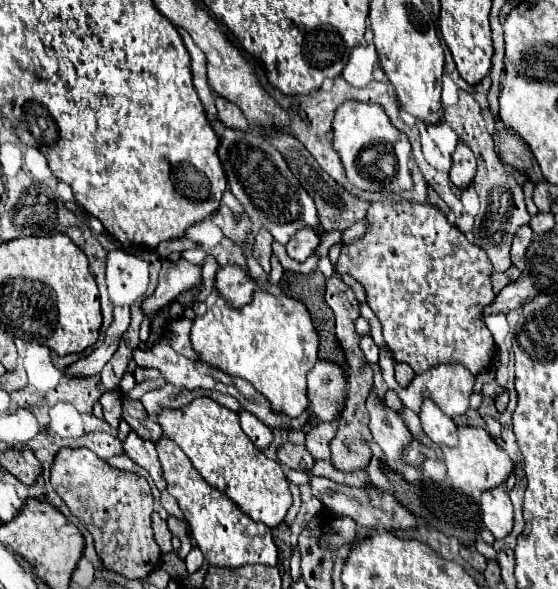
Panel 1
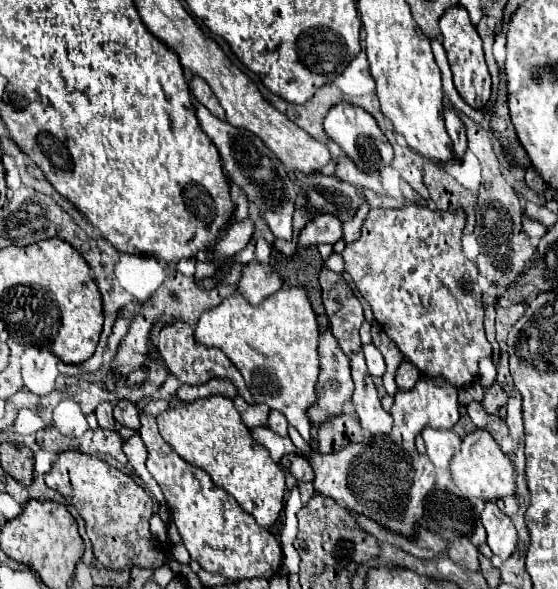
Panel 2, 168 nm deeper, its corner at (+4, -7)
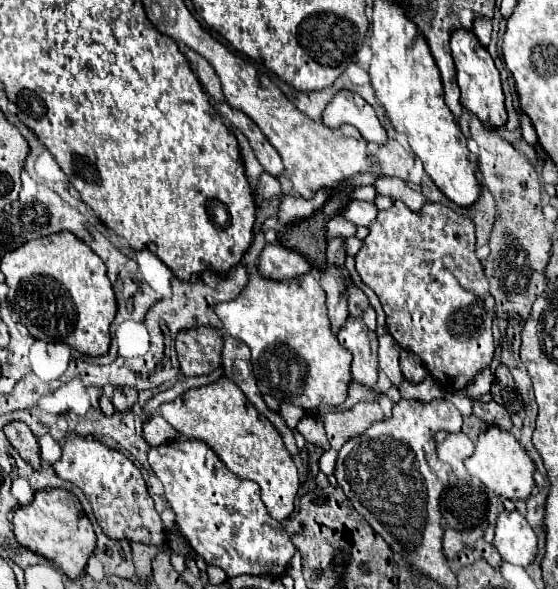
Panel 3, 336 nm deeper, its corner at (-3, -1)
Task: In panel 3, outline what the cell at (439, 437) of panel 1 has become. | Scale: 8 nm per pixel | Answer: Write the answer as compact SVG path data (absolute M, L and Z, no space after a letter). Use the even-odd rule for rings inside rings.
M457 432L457 434L447 434L445 442L441 442L437 446L437 456L441 462L449 464L453 474L461 480L469 480L469 474L463 466L463 460L473 454L473 442L463 434L463 432Z

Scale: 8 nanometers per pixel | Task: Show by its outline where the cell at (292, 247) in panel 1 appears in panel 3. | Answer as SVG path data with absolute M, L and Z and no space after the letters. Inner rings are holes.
M353 200L345 210L341 210L341 216L355 226L369 226L369 222L377 216L377 208L371 202Z

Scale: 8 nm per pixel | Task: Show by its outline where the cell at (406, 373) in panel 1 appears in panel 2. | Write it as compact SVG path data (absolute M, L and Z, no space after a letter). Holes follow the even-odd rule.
M404 360L404 362L398 366L398 370L396 370L396 384L398 384L400 390L410 390L410 388L414 388L414 384L416 384L418 378L420 378L418 368L414 368L414 364L410 364L410 362L406 362L406 360Z

